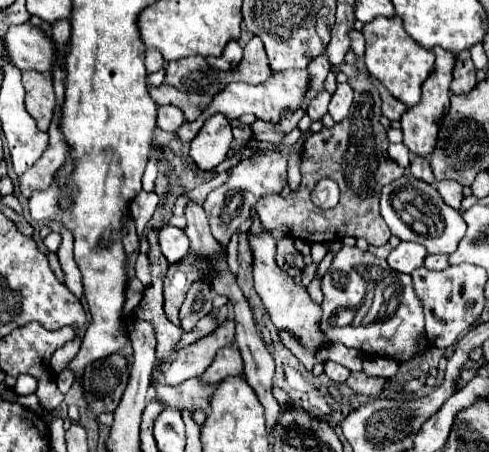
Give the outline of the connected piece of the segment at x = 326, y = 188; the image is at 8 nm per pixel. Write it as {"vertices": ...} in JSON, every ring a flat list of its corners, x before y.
{"vertices":[[320,180,312,190,312,202,318,208,332,208,338,198,338,190,332,190,336,184,330,184,330,180]]}

